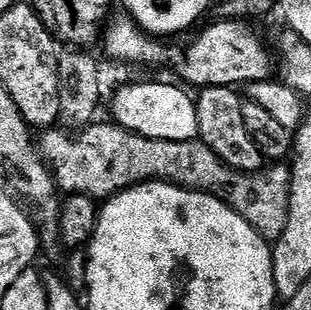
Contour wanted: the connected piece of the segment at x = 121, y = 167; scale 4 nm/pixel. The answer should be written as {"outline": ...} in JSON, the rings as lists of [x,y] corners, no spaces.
{"outline":[[[94,122],[76,134],[57,126],[40,133],[41,155],[53,169],[53,178],[62,193],[71,196],[83,194],[104,202],[136,184],[163,180],[180,188],[190,188],[192,192],[206,192],[208,196],[221,200],[267,241],[275,242],[283,234],[289,217],[289,191],[293,177],[284,163],[270,163],[260,172],[240,172],[222,162],[200,138],[164,141],[163,138],[133,133],[114,122],[101,123]]]}

